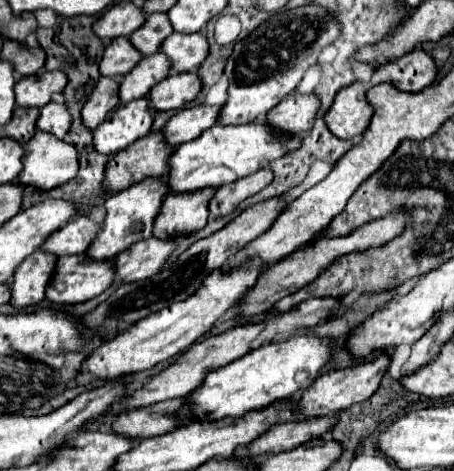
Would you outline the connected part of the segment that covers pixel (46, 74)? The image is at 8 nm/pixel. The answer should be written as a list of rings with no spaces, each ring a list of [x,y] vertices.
[[[44,70],[42,74],[24,76],[16,82],[16,104],[18,106],[36,106],[42,108],[52,100],[54,92],[62,92],[68,82],[68,76],[62,70]]]

